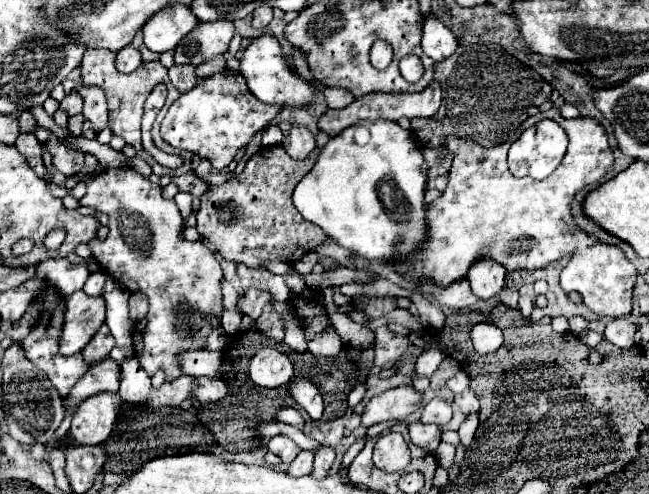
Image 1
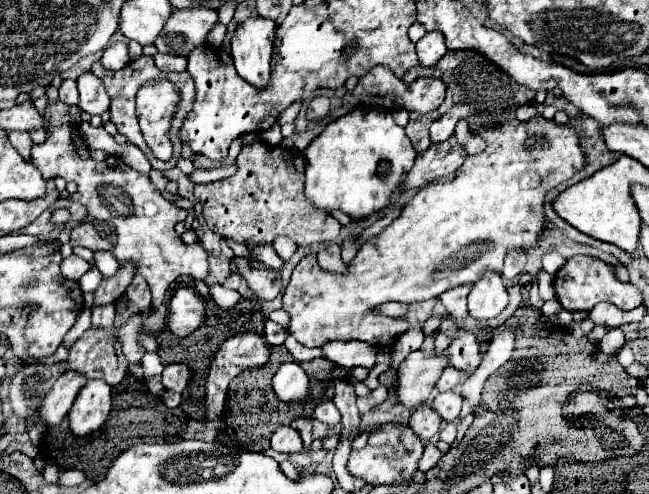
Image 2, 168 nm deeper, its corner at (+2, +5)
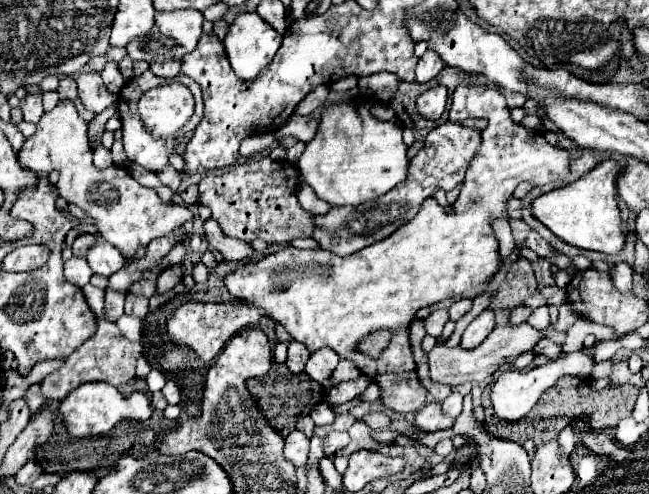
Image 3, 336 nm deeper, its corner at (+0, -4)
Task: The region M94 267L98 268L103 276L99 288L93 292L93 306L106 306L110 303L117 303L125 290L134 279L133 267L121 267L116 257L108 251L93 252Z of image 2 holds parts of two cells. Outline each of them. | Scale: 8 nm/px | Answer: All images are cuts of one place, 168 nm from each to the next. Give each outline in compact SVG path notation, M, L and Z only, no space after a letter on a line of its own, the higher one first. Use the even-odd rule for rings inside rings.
M108 251L93 252L94 253L94 267L101 272L103 279L115 279L119 275L119 263L116 257Z
M127 266L119 269L119 275L116 275L115 279L103 279L99 288L93 292L93 306L117 303L117 300L125 295L125 290L134 279L134 275L133 267Z

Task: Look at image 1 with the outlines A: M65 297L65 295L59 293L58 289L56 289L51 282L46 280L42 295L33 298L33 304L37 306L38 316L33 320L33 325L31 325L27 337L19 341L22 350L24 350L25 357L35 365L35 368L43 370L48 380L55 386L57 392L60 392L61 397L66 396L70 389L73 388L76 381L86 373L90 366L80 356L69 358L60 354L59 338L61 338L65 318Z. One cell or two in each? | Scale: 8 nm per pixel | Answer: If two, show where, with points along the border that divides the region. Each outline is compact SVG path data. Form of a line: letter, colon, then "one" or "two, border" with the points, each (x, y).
A: one

